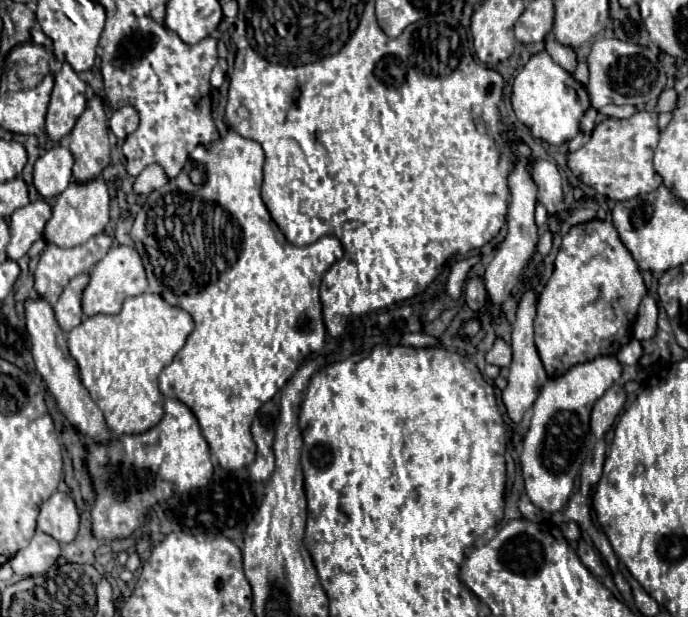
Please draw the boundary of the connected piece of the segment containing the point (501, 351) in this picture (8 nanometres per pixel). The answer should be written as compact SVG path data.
M502 339L494 341L494 347L486 353L486 363L498 365L498 367L508 367L512 361L512 349L506 345Z

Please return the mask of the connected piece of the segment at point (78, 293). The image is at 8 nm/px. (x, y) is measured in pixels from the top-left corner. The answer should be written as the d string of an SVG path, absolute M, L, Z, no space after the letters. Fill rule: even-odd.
M80 273L76 275L68 287L64 289L64 293L60 295L58 303L54 305L54 313L56 313L56 319L62 327L64 333L68 333L70 329L74 329L76 325L82 323L82 291L86 289L88 285L88 273Z

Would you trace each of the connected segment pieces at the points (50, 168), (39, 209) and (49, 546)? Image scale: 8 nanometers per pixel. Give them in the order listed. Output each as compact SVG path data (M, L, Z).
M56 145L34 163L34 187L44 197L58 197L72 183L72 153Z
M44 199L28 203L22 209L16 209L10 217L10 243L8 243L8 257L18 261L26 255L30 245L42 239L42 231L46 221L52 217L52 209Z
M36 531L28 547L20 549L12 559L10 565L16 575L20 577L30 577L34 573L44 575L58 559L60 555L60 545L56 539L48 537L46 533Z

